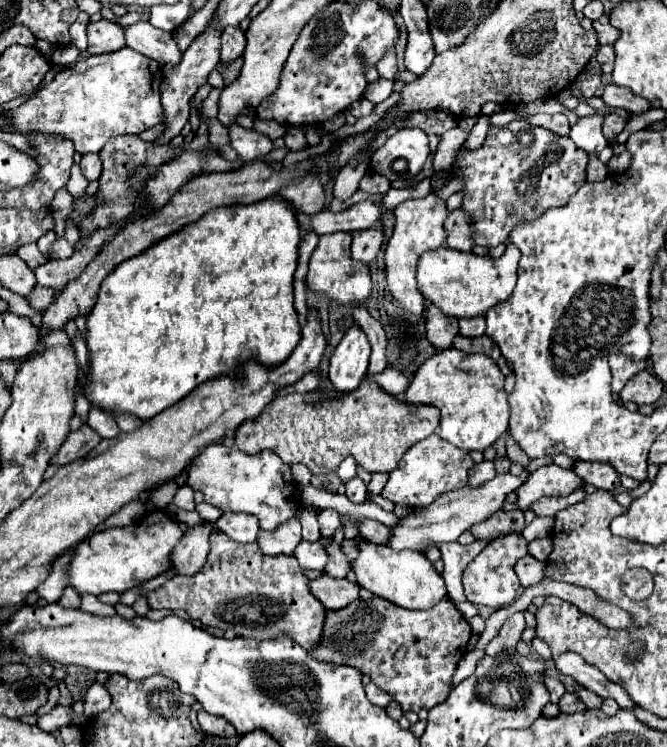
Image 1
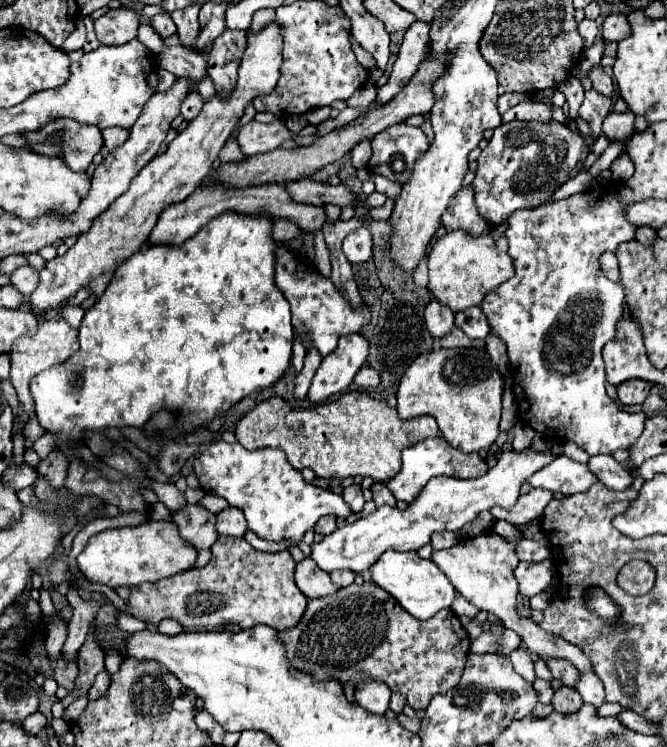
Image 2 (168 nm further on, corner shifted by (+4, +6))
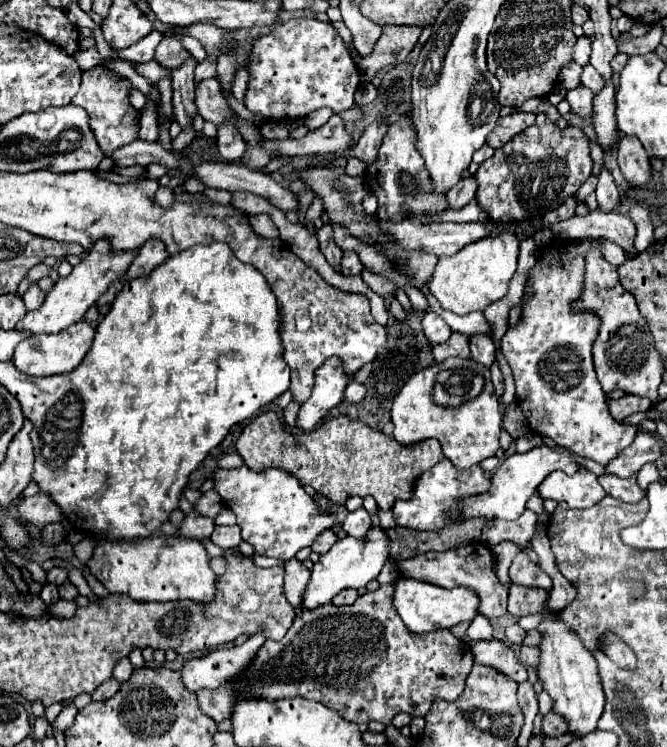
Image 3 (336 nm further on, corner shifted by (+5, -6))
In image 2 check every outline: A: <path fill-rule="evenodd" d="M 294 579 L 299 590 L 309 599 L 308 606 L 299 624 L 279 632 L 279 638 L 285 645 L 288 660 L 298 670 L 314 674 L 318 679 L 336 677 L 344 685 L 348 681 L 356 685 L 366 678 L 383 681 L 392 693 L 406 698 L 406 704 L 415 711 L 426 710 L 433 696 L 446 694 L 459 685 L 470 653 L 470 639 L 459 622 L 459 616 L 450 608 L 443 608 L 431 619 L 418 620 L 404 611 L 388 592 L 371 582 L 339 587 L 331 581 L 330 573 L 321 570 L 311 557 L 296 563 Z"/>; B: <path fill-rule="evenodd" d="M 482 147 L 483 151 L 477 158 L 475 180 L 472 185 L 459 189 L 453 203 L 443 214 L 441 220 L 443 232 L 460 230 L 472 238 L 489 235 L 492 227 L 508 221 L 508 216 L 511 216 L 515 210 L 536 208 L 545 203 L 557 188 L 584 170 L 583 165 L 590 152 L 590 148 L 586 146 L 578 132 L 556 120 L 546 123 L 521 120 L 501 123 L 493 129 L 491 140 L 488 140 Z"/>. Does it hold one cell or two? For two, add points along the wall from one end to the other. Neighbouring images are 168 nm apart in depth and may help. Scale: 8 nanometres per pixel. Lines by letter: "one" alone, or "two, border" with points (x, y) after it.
A: two, border (339, 587), (333, 594), (309, 599)
B: two, border (472, 185), (471, 190), (476, 209), (492, 226)

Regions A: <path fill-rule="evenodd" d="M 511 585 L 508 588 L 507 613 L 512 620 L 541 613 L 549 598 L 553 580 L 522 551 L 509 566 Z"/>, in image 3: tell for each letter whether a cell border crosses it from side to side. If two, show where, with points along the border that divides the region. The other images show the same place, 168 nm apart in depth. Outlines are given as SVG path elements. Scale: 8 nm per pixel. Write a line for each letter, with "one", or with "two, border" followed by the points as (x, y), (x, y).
A: two, border (511, 584), (518, 583), (520, 585), (541, 587), (548, 591)

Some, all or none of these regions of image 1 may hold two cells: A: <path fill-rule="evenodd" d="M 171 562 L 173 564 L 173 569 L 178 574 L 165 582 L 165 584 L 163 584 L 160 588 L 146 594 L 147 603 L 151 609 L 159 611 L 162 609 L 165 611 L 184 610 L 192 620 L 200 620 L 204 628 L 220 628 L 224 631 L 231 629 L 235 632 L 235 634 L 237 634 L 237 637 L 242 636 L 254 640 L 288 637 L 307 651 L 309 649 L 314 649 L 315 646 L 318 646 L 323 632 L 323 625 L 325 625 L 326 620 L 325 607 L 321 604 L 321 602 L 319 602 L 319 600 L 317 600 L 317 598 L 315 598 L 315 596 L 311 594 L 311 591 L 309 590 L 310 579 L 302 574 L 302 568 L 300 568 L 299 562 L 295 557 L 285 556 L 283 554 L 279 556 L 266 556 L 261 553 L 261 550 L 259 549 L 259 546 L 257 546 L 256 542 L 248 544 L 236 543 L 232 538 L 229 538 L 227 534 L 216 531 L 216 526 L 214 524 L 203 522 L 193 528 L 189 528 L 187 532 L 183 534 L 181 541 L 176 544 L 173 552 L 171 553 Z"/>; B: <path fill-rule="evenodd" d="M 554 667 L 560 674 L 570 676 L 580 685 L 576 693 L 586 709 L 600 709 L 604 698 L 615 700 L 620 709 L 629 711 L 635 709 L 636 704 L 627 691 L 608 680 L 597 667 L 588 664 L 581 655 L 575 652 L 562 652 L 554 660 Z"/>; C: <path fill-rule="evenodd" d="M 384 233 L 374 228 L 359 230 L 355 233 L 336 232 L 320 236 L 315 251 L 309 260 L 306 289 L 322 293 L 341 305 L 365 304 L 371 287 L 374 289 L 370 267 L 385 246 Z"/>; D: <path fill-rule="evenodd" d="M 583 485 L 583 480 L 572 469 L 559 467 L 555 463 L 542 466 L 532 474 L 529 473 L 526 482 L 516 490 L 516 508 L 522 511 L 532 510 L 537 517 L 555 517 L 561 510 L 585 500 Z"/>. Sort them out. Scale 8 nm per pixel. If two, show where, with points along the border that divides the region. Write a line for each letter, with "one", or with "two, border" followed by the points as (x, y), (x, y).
A: two, border (215, 531), (209, 537), (208, 554), (200, 568), (190, 576), (177, 574)
B: two, border (580, 687), (585, 686), (603, 699)
C: two, border (352, 233), (349, 248), (350, 255), (354, 259), (370, 266)
D: two, border (582, 487), (566, 495), (542, 496), (536, 499), (528, 509)

